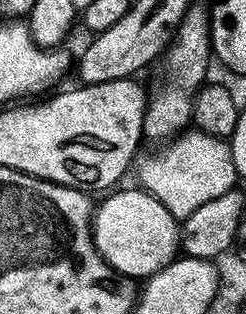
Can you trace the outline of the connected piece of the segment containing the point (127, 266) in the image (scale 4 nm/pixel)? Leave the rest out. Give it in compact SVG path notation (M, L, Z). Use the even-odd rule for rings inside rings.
M140 187L125 189L122 193L117 192L110 192L106 196L110 197L102 205L98 204L96 206L91 222L93 226L93 242L96 243L102 259L116 273L134 279L148 279L155 276L159 271L163 271L179 256L179 250L182 248L182 230L179 228L178 218L173 217L171 211L167 211L167 207L163 207L163 203L159 203L159 199L155 199Z

